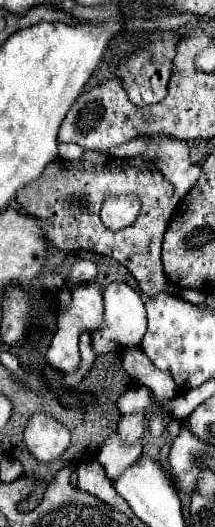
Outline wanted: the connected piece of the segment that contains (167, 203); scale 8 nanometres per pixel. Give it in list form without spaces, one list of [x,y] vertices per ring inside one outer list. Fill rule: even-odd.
[[[84,151],[76,161],[56,159],[46,165],[38,181],[18,191],[16,201],[28,215],[46,221],[46,239],[58,249],[86,249],[116,259],[136,277],[140,291],[148,297],[170,289],[170,281],[162,271],[161,251],[164,231],[176,209],[176,199],[172,183],[166,181],[154,161],[142,155],[110,157],[100,151]],[[112,195],[136,195],[142,205],[136,221],[118,231],[106,229],[100,219],[104,199]]]

